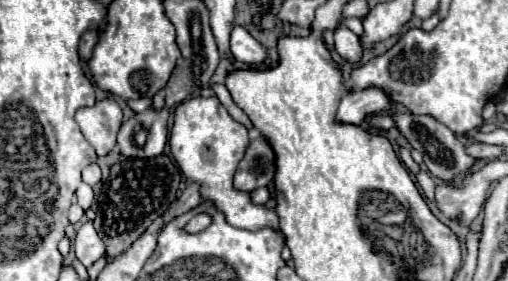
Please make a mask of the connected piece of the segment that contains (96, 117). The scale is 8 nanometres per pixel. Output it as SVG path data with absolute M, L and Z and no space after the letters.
M100 100L90 108L76 112L76 122L82 128L86 140L94 146L98 156L106 156L116 146L116 134L122 124L122 110L112 100Z

